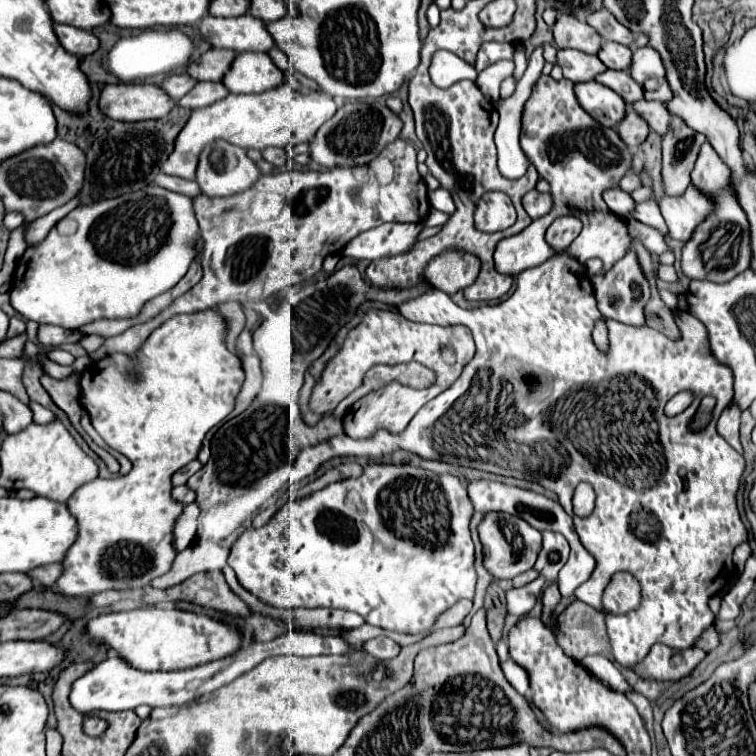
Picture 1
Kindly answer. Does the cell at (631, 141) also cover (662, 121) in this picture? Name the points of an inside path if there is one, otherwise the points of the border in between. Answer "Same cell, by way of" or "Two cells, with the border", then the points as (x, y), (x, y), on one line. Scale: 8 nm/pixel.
Two cells, with the border (632, 107), (635, 109), (635, 112), (639, 113), (639, 116), (643, 117), (643, 120), (647, 121), (647, 124), (650, 126), (651, 130)

